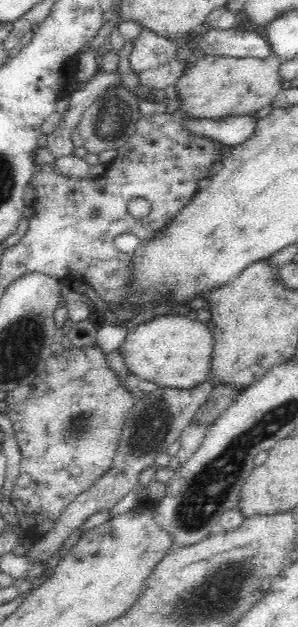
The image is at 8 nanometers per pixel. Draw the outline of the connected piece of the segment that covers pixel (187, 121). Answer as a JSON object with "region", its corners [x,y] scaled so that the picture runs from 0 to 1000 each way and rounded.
{"region":[[[856,180],[772,183],[738,190],[614,187],[614,198],[651,215],[681,215],[758,233],[789,233],[832,222],[859,199]]]}

